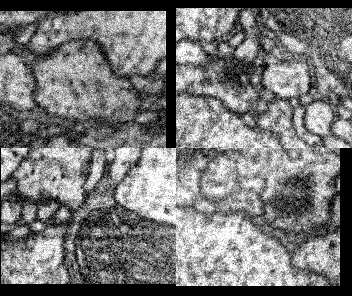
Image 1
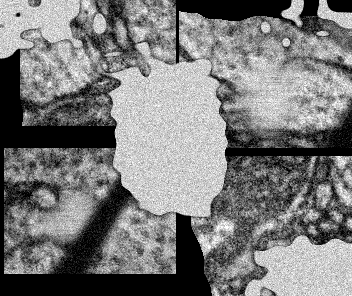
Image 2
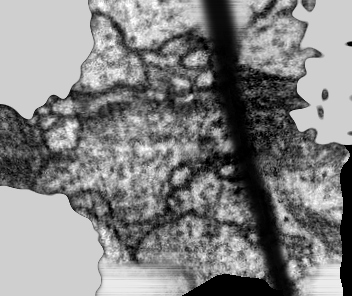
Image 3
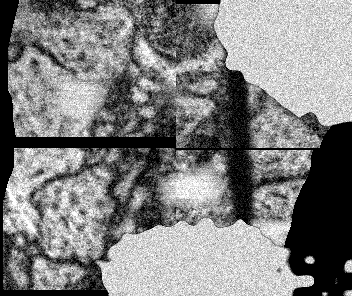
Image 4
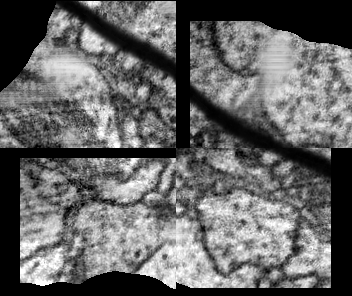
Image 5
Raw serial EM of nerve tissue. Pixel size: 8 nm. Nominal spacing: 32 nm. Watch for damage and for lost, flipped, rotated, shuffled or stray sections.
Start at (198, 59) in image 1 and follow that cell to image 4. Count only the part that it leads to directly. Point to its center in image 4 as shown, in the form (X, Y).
(221, 162)

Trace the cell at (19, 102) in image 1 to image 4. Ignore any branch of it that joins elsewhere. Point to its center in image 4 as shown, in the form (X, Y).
(54, 281)

